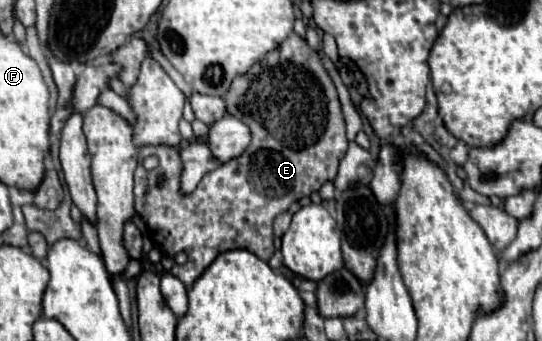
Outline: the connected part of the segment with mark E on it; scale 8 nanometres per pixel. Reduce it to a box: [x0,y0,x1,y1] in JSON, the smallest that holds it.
[135,33,347,287]

